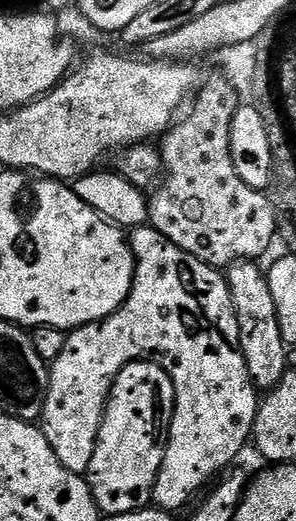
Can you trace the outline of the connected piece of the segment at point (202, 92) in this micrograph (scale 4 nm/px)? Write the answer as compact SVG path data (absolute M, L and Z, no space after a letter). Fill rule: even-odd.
M210 80L200 88L197 89L198 101L190 116L183 115L161 137L160 151L165 175L153 193L155 196L149 197L148 220L157 232L164 234L166 240L180 246L180 250L200 258L200 262L216 269L226 270L239 260L257 261L262 258L258 256L264 255L269 250L270 243L276 240L278 217L274 214L269 195L244 183L240 174L236 174L236 166L232 166L230 135L232 118L240 106L239 89L235 85L233 88L226 80Z

